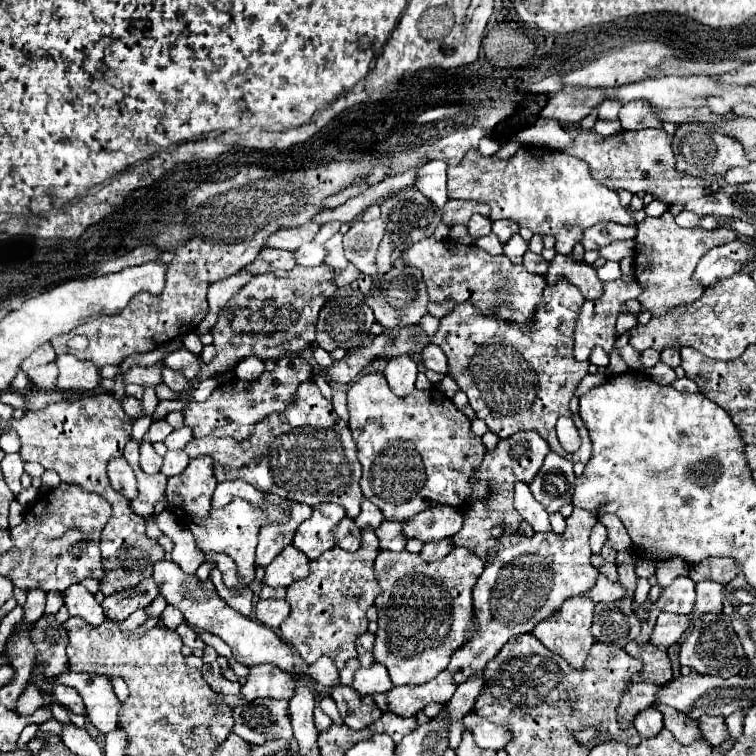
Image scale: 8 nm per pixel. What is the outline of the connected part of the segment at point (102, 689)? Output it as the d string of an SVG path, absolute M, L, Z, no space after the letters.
M63 672L55 678L49 678L49 682L75 688L85 702L87 718L95 724L99 732L107 734L119 726L121 702L117 700L111 688L111 682L107 678L77 674L77 672Z

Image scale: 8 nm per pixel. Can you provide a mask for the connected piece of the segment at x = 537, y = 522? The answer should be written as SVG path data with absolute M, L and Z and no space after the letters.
M523 482L515 484L515 510L523 516L523 520L527 520L531 524L531 528L535 532L549 532L551 530L547 510L543 510L543 504L539 504L533 498L529 486Z

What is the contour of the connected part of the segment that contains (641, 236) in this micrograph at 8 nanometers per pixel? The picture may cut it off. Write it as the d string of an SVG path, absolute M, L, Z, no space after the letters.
M669 210L661 218L647 218L637 224L635 278L645 284L645 290L639 296L643 310L649 310L653 316L665 316L671 308L695 302L703 294L703 286L691 280L699 258L703 258L707 250L731 240L735 240L735 232L729 226L721 226L717 230L687 230L675 224Z

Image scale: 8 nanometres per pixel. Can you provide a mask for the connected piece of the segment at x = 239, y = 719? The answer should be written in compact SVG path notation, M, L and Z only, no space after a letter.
M261 698L233 710L235 726L233 732L253 746L261 746L267 740L291 740L291 722L287 700Z

